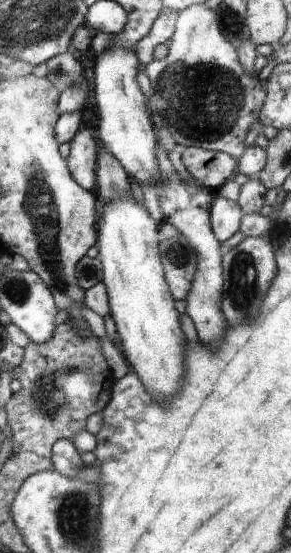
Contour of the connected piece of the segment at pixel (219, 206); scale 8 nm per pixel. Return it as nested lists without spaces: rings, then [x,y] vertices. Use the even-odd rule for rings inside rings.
[[[215,196],[211,207],[211,224],[212,231],[220,243],[227,241],[229,237],[239,231],[244,214],[242,211],[238,202]]]

